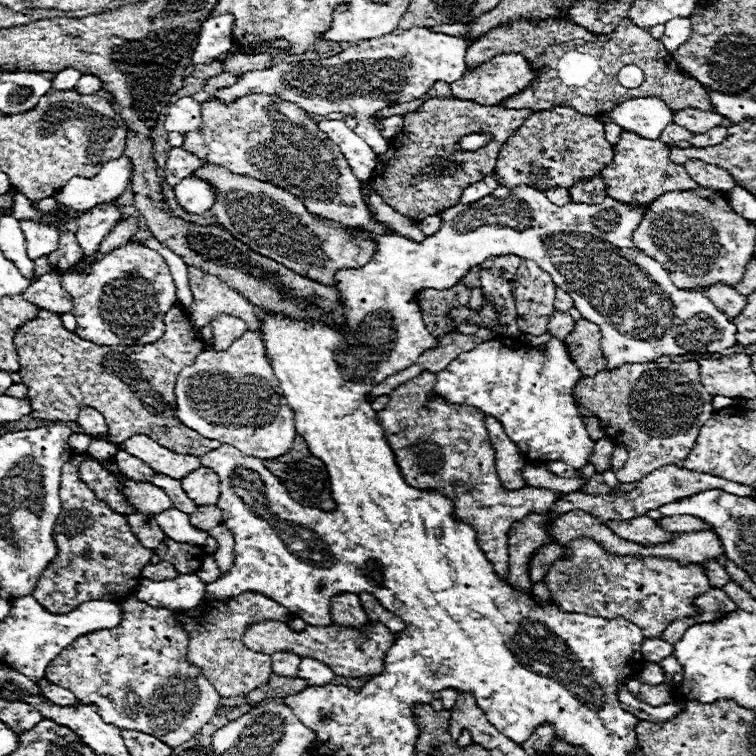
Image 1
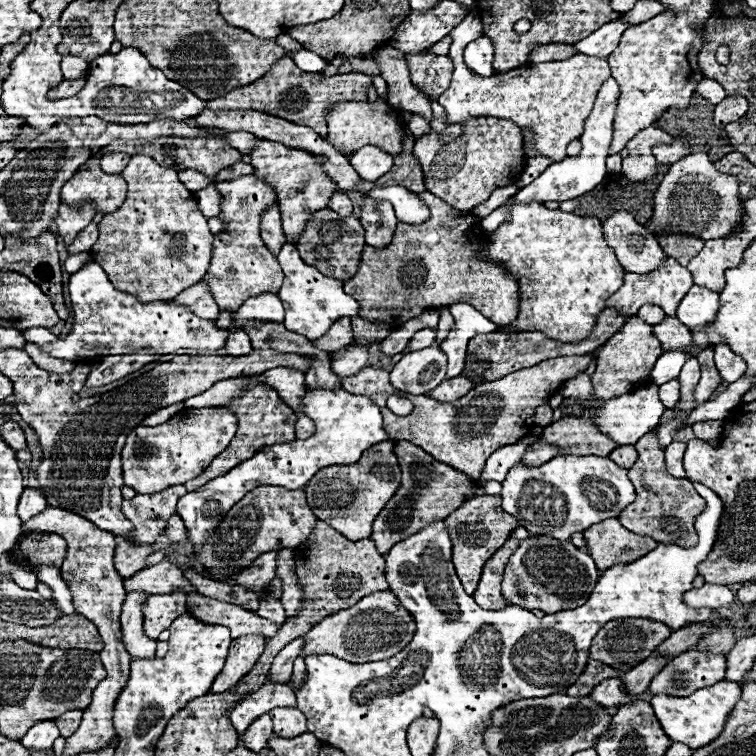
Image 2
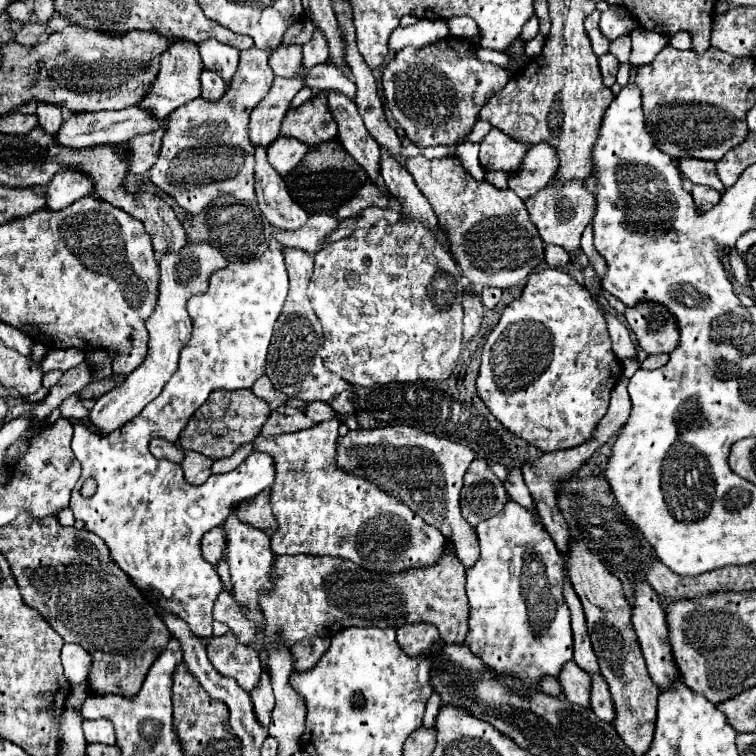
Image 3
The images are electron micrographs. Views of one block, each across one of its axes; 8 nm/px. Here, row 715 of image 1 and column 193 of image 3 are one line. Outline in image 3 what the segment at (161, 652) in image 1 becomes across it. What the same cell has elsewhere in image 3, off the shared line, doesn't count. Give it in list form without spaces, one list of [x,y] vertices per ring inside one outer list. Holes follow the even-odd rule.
[[[258,48],[240,52],[238,70],[220,100],[214,102],[200,96],[166,116],[166,134],[158,162],[150,168],[150,182],[172,196],[186,212],[198,214],[218,196],[254,198],[254,148],[248,140],[248,118],[274,80],[268,56],[268,50]]]

